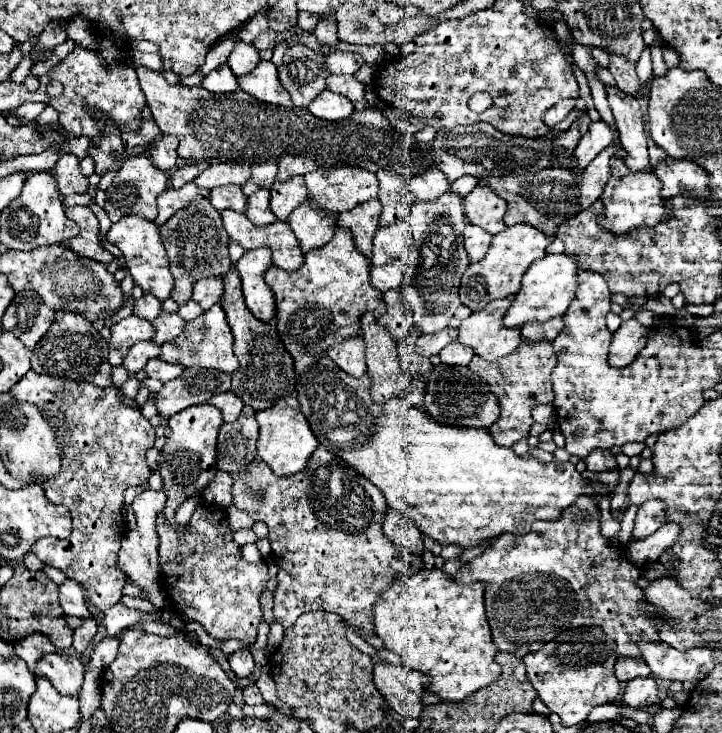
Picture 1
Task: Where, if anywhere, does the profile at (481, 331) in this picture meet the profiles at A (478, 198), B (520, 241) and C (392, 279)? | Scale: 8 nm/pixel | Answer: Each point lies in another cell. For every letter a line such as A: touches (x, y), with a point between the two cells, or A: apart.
A: apart
B: touches (491, 301)
C: apart

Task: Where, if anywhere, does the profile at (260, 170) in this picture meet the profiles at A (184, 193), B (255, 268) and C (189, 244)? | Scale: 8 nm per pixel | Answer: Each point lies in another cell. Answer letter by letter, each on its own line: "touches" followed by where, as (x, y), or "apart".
A: apart
B: apart
C: apart

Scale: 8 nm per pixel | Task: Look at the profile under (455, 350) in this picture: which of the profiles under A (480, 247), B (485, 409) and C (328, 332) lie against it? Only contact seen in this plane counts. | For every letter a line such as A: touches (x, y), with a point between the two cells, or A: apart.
A: apart
B: touches (454, 365)
C: apart

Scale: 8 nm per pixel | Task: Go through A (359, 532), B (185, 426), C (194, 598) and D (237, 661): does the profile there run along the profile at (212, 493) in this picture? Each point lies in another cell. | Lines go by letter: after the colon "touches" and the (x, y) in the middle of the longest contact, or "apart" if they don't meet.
A: touches (231, 490)
B: touches (209, 482)
C: touches (214, 503)
D: apart

